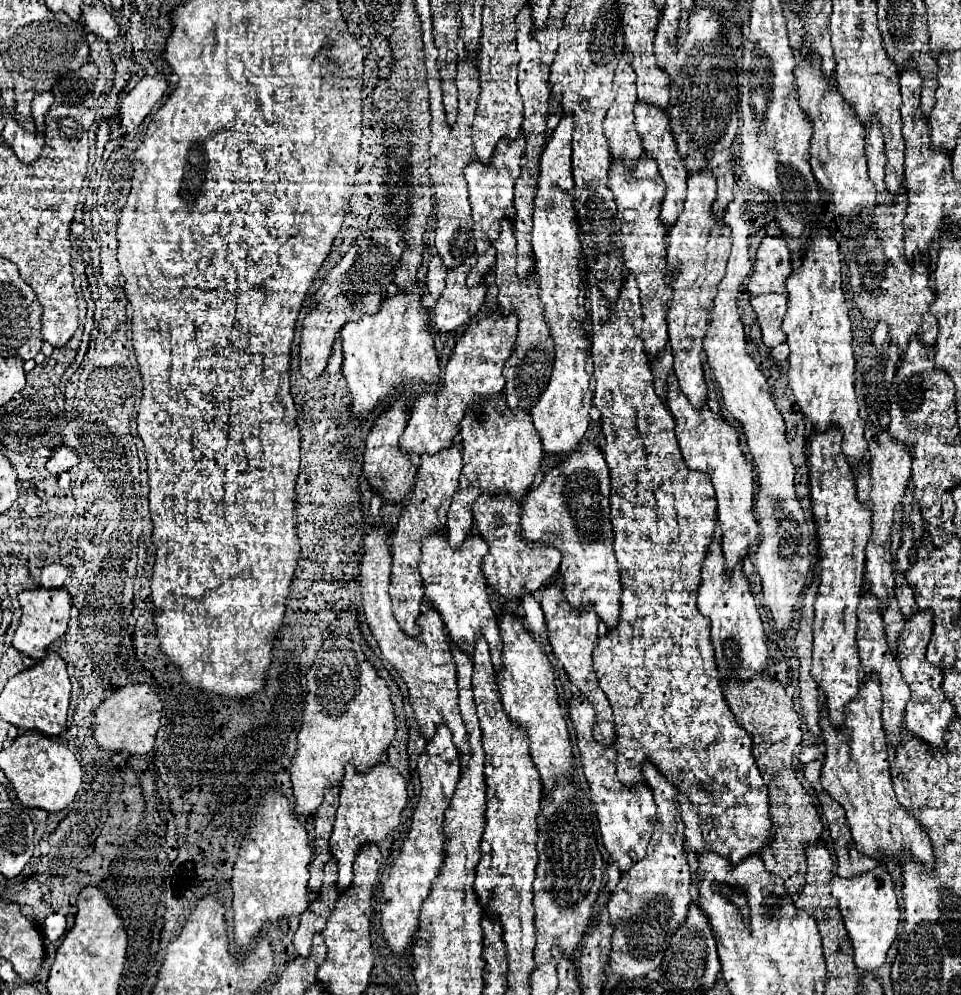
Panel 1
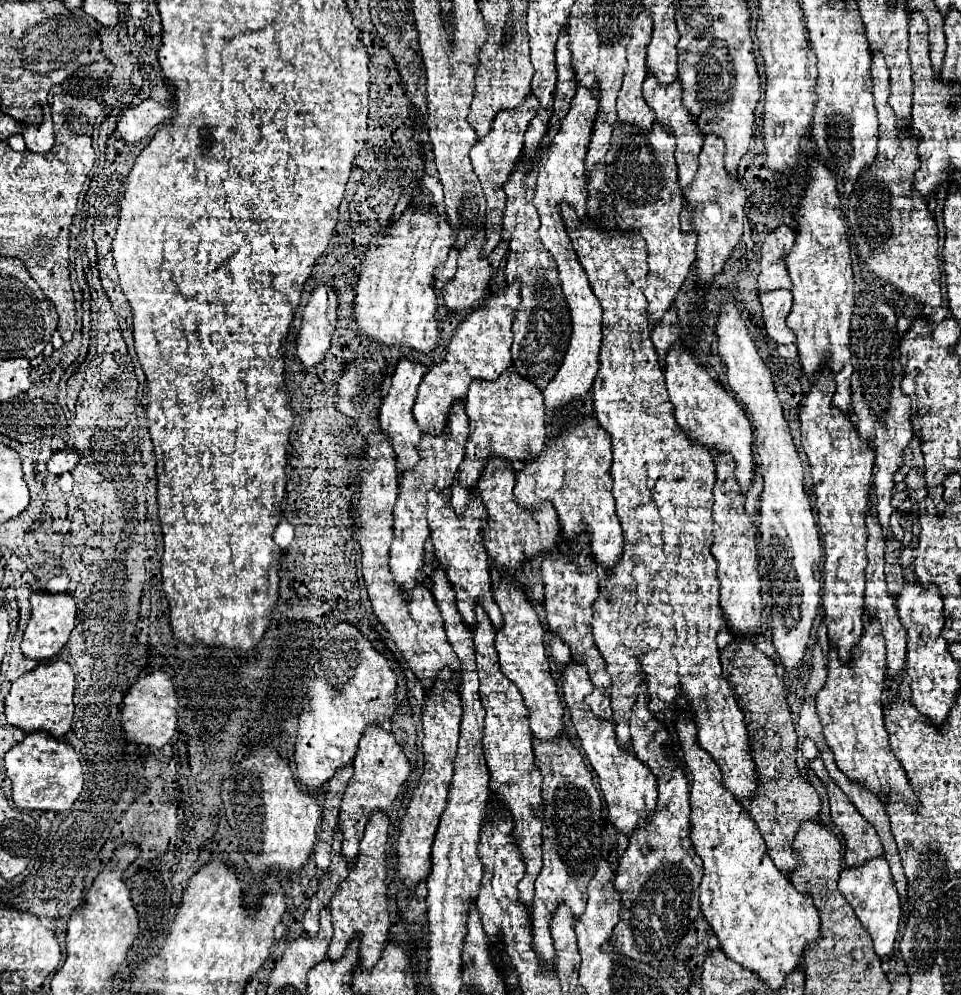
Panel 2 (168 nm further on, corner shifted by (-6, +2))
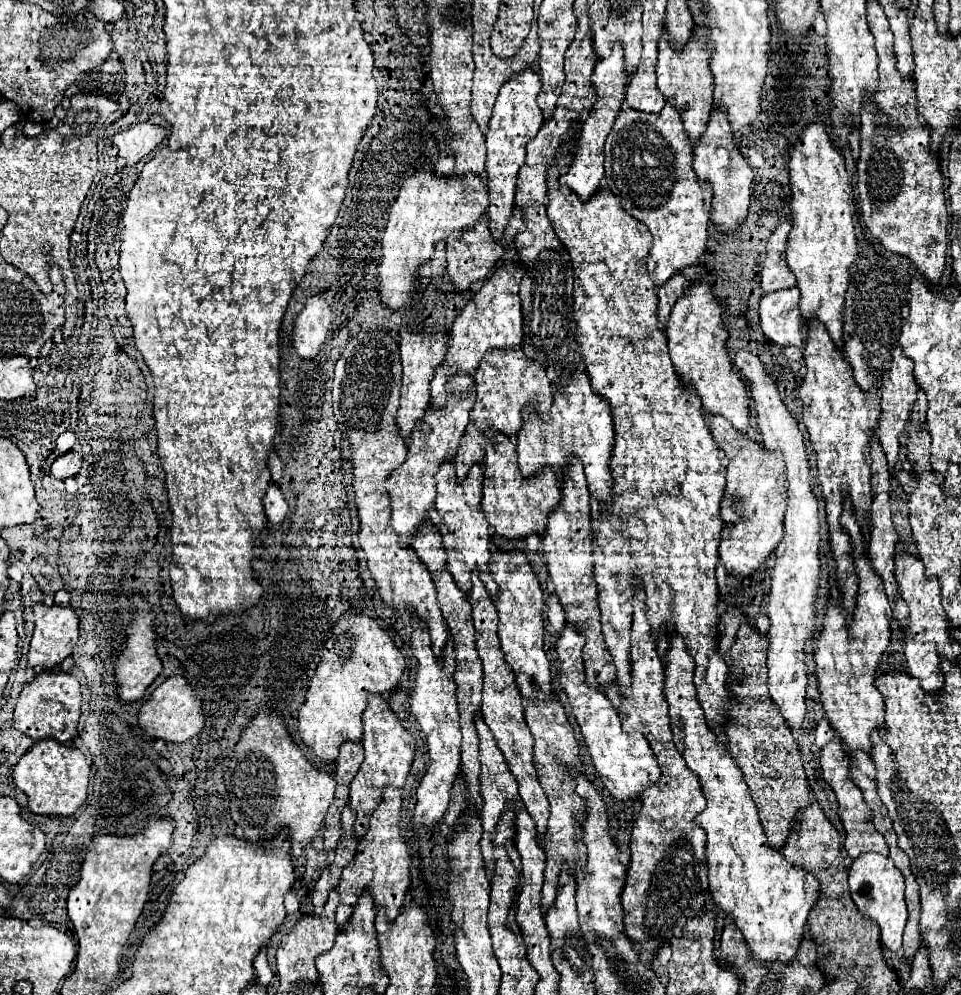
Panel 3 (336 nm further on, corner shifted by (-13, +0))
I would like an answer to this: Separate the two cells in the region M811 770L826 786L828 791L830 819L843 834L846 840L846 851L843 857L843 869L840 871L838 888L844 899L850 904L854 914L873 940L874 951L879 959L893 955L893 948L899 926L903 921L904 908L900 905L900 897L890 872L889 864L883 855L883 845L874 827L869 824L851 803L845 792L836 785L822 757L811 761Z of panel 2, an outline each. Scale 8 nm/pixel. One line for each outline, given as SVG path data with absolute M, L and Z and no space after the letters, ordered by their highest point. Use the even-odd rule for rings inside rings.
M822 757L814 758L811 761L810 767L811 770L813 770L813 774L820 778L826 786L825 789L828 791L827 795L830 806L830 819L839 831L842 832L841 834L843 834L844 840L846 840L843 866L848 868L857 867L870 859L883 856L883 845L874 827L860 815L860 812L855 808L854 804L851 803L845 792L843 792L841 788L836 785L834 780L831 779L830 775L828 775Z
M884 855L870 859L857 867L843 866L838 879L838 888L871 936L874 951L879 959L893 955L896 936L903 921L904 908L900 905L900 897Z

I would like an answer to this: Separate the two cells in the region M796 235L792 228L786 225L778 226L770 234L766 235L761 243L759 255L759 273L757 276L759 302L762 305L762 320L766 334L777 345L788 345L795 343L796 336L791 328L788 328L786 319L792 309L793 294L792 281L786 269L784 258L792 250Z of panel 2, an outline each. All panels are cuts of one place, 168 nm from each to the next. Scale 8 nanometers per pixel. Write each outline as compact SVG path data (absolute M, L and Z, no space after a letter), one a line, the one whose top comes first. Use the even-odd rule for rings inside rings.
M786 225L778 226L766 235L761 243L759 273L757 276L759 293L778 289L792 289L792 281L786 269L784 258L792 250L796 235Z
M791 289L759 293L759 302L762 305L762 320L767 336L777 345L795 343L796 336L786 322L793 303Z

